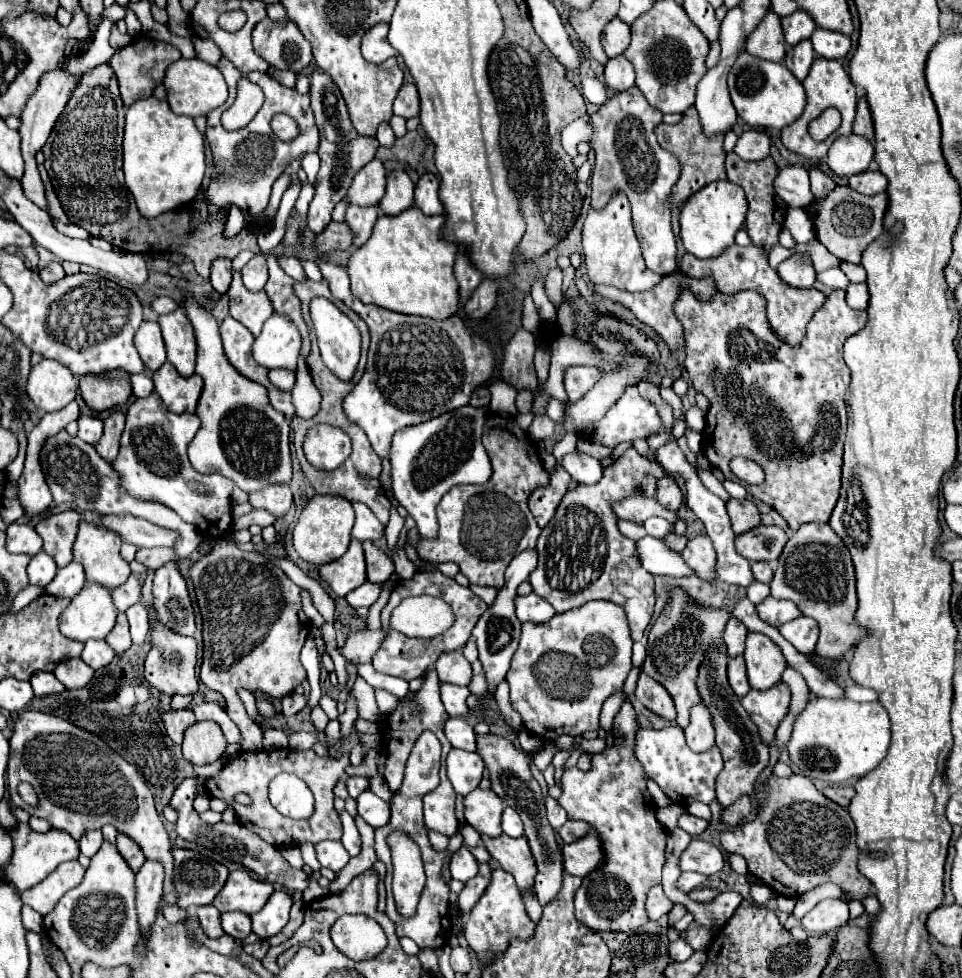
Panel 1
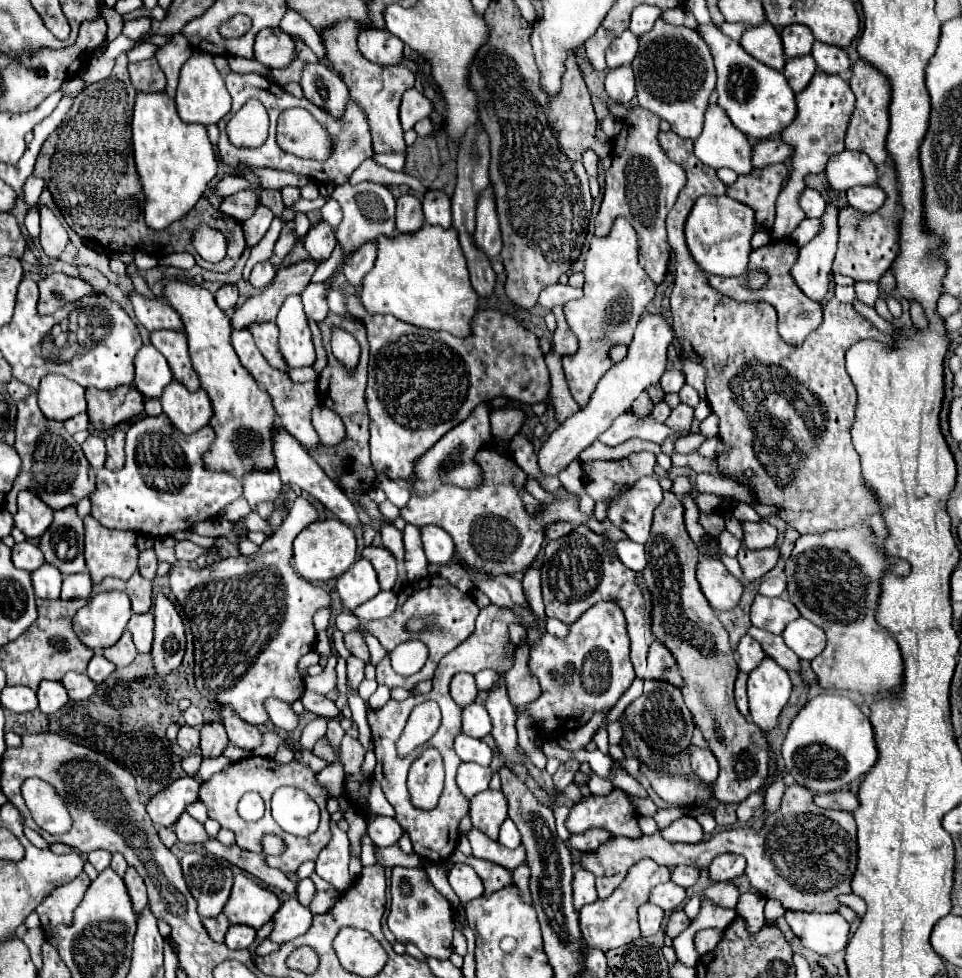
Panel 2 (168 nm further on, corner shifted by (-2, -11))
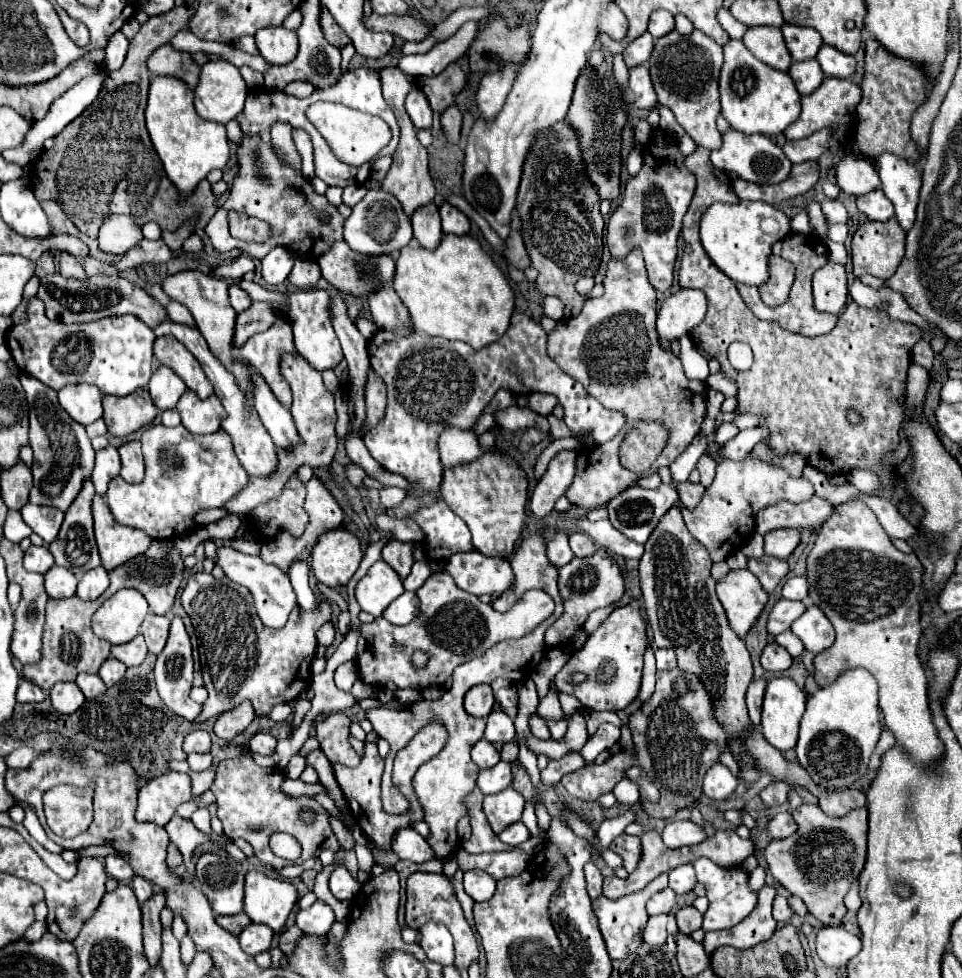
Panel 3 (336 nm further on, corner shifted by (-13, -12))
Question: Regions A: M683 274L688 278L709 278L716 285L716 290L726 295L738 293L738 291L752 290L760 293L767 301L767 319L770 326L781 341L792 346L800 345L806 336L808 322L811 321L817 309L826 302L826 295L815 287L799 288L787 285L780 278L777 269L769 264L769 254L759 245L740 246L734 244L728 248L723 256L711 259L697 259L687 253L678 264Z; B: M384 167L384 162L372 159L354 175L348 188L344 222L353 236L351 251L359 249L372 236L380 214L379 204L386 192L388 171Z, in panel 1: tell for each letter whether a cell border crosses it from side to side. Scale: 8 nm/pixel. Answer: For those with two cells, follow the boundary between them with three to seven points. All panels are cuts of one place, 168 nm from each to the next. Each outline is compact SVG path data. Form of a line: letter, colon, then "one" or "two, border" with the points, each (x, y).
A: one
B: two, border (348, 204), (363, 206), (378, 206)

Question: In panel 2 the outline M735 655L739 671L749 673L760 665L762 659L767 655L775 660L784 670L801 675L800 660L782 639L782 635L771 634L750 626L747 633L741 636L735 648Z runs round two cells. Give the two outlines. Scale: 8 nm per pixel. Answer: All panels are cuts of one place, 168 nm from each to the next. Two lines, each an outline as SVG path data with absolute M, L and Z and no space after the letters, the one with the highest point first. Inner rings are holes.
M750 626L747 634L756 640L762 649L764 649L765 654L771 660L775 660L784 670L788 672L795 672L795 674L801 675L802 668L800 668L800 660L798 655L795 654L782 639L782 635L771 634L766 630L761 630Z
M746 633L741 636L737 648L735 648L735 655L739 671L749 673L760 665L767 654L765 654L762 646Z

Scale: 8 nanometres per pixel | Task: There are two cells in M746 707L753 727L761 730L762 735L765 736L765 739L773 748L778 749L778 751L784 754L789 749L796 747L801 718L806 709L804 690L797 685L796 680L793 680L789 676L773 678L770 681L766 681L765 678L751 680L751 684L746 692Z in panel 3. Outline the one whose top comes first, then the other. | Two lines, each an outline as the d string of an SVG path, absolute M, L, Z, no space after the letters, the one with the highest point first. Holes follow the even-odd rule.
M781 676L768 681L763 706L760 729L765 739L784 754L789 749L794 749L797 745L798 732L801 718L806 709L806 697L804 690L798 685L796 680L789 676Z
M765 678L751 680L746 692L748 716L754 728L760 729L762 706L768 681Z

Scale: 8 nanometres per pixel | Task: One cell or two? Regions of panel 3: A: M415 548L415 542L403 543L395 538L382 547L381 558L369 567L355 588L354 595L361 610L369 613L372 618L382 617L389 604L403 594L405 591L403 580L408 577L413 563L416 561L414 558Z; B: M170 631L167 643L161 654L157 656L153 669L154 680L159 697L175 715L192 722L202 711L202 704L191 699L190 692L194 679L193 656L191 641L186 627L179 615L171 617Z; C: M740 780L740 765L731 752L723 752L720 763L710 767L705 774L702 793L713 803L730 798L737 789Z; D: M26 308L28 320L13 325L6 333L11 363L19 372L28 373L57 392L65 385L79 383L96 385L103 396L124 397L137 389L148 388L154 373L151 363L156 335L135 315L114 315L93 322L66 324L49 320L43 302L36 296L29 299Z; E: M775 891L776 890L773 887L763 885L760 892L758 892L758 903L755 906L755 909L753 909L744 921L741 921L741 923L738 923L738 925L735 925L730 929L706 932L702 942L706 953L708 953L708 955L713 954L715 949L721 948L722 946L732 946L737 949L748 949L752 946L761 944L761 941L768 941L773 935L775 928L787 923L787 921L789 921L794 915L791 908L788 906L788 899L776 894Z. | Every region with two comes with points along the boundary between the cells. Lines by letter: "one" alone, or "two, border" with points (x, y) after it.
A: two, border (381, 558), (393, 569), (402, 580)
B: one
C: two, border (720, 761), (730, 771), (738, 781)
D: one
E: two, border (776, 894), (771, 903), (771, 916), (779, 924)

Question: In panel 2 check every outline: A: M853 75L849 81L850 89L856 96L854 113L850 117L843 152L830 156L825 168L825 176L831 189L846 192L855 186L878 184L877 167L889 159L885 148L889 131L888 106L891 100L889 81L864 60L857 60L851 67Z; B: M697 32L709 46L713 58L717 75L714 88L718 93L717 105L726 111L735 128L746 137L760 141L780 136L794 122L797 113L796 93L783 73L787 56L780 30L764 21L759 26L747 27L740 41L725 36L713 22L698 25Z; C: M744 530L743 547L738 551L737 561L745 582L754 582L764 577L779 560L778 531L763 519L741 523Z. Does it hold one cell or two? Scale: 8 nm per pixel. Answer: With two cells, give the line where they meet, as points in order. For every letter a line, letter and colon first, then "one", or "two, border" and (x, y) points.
A: two, border (845, 149), (862, 151), (877, 166)
B: two, border (739, 41), (738, 43), (759, 61), (782, 71)
C: two, border (775, 545), (759, 549), (743, 547)

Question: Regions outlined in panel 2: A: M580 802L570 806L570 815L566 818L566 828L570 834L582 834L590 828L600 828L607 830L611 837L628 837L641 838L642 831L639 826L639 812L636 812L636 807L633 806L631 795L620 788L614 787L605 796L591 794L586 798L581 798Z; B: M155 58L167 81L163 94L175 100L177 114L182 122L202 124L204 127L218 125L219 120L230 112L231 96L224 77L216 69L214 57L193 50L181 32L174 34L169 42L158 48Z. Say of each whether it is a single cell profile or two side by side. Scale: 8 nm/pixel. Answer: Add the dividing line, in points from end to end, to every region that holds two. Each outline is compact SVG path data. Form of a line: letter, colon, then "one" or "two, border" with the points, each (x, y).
A: one
B: two, border (194, 50), (179, 69), (178, 80), (172, 98)

